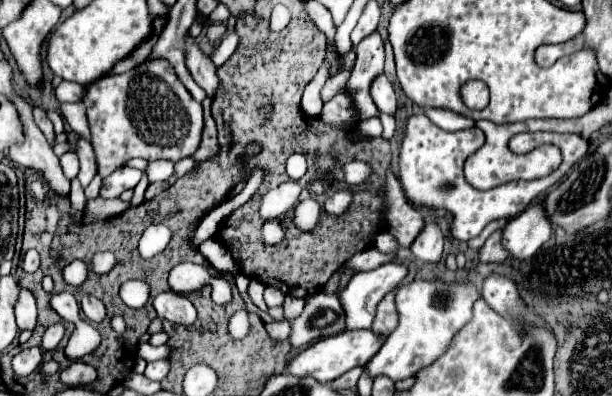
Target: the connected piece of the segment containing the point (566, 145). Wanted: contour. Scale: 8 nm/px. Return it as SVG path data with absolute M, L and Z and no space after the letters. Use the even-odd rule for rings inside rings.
M414 115L406 123L406 133L400 143L400 155L398 155L398 167L400 167L400 181L404 187L406 197L410 203L418 207L428 207L434 211L448 211L452 215L450 221L450 235L456 241L470 241L482 233L482 229L500 217L516 217L520 211L524 211L532 199L538 199L544 195L552 185L560 183L562 177L574 167L576 161L580 161L588 153L588 141L580 135L570 133L552 133L552 131L536 131L536 133L518 133L512 137L512 153L528 153L534 151L540 145L554 145L562 153L562 163L556 171L552 171L548 177L534 179L534 181L510 181L504 185L498 185L488 191L474 189L466 177L464 177L464 161L468 155L476 153L485 143L485 135L480 129L466 129L456 133L446 133L444 129L436 127L428 117ZM444 183L452 183L454 187L450 191L442 191L440 187Z

